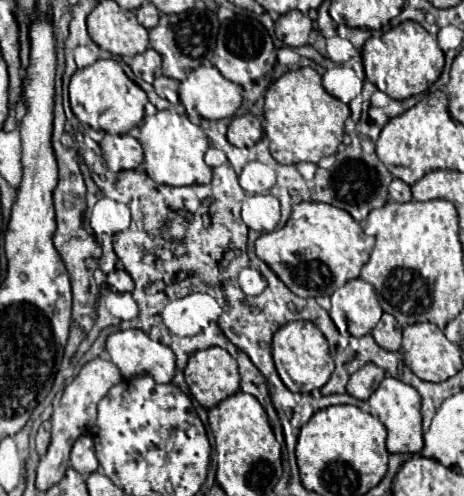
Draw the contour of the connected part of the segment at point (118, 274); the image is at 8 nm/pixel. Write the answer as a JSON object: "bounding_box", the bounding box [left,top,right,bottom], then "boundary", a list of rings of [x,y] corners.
{"bounding_box":[108,270,134,292],"boundary":[[[114,270],[108,274],[108,288],[112,292],[132,292],[134,290],[134,282],[128,276],[126,270]]]}

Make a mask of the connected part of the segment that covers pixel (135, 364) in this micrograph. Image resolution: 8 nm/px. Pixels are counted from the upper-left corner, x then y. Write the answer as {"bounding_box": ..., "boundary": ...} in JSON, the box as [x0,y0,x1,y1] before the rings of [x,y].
{"bounding_box":[106,330,176,384],"boundary":[[[120,330],[120,332],[110,334],[106,340],[106,352],[126,380],[130,380],[132,376],[148,374],[156,382],[166,384],[166,382],[172,382],[172,378],[174,378],[174,368],[176,368],[174,352],[166,344],[150,340],[148,334],[142,330]]]}

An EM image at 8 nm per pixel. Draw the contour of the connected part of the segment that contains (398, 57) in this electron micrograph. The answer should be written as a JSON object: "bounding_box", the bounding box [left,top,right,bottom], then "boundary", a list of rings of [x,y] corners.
{"bounding_box":[362,20,444,100],"boundary":[[[408,20],[382,32],[380,36],[368,38],[362,48],[362,62],[366,78],[376,84],[378,90],[394,100],[406,100],[414,94],[426,92],[438,80],[444,68],[444,52],[426,28]]]}

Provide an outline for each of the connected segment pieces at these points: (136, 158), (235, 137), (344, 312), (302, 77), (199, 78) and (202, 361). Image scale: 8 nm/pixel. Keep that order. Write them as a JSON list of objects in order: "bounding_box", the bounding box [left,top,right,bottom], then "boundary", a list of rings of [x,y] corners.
[{"bounding_box":[100,134,144,172],"boundary":[[[104,134],[100,148],[102,148],[104,162],[112,172],[138,168],[144,160],[140,142],[136,138],[132,138],[130,134],[122,134],[122,136]]]},{"bounding_box":[228,114,262,148],"boundary":[[[254,114],[232,118],[228,126],[228,142],[238,148],[250,148],[262,138],[262,124]]]},{"bounding_box":[329,278,382,338],"boundary":[[[362,278],[346,282],[330,296],[330,301],[329,315],[345,337],[360,338],[370,334],[382,316],[376,290]]]},{"bounding_box":[264,68,350,164],"boundary":[[[314,68],[288,70],[266,90],[264,132],[270,140],[272,158],[280,164],[298,164],[304,160],[318,164],[322,156],[338,150],[348,116],[350,108],[324,90],[322,78]]]},{"bounding_box":[180,66,242,120],"boundary":[[[214,66],[194,68],[180,84],[180,100],[194,100],[194,108],[206,120],[232,118],[242,104],[242,86],[226,80]]]},{"bounding_box":[184,346,240,410],"boundary":[[[218,346],[194,352],[184,376],[190,394],[208,410],[240,390],[238,364],[224,348]]]}]

